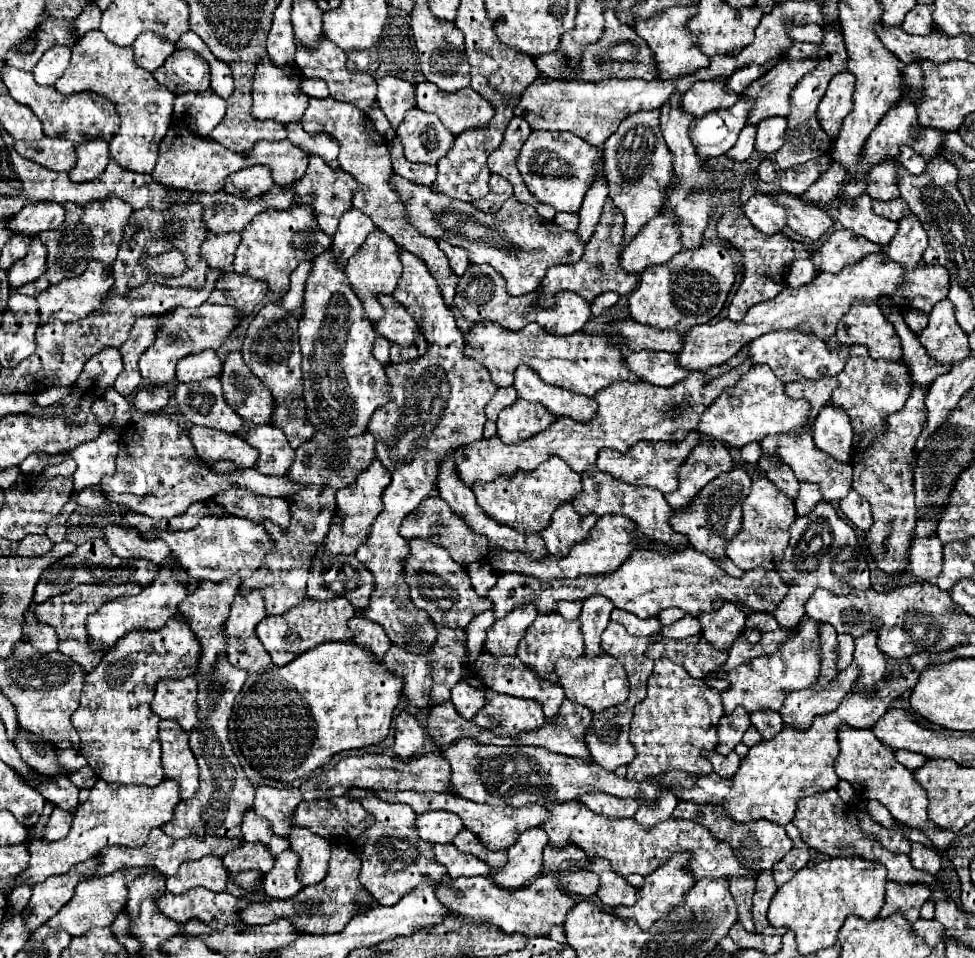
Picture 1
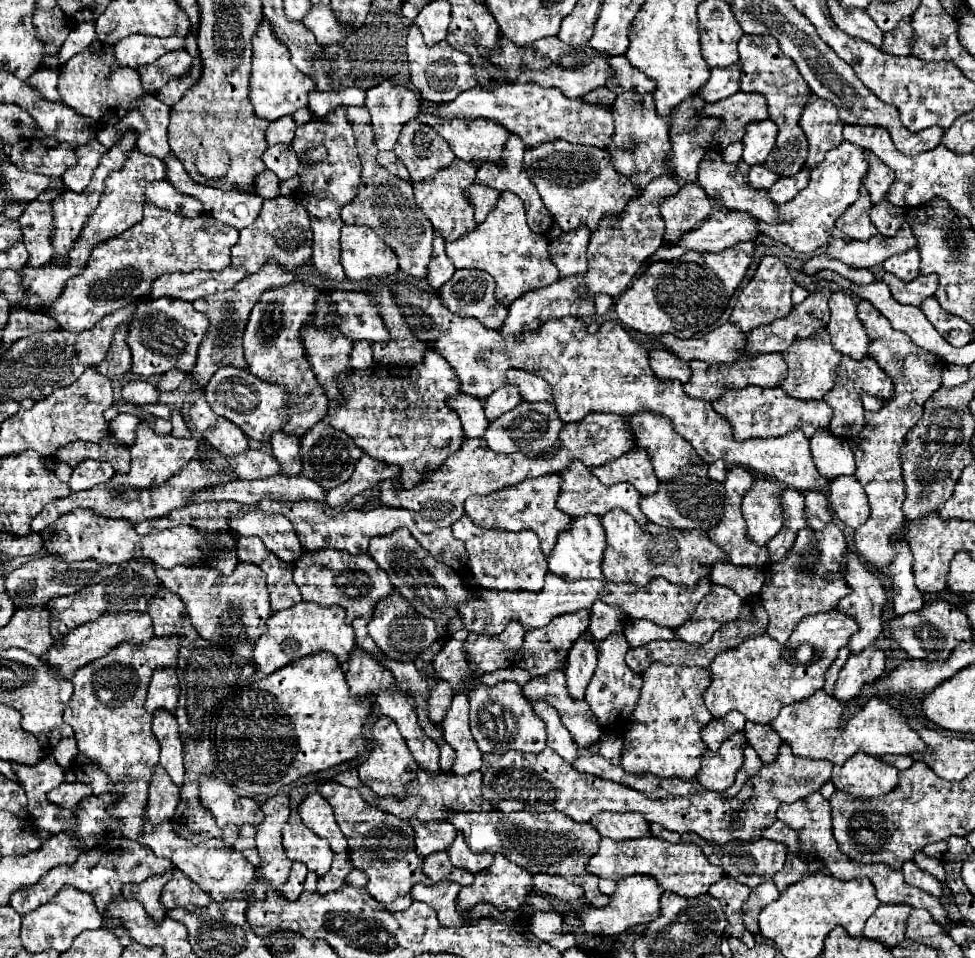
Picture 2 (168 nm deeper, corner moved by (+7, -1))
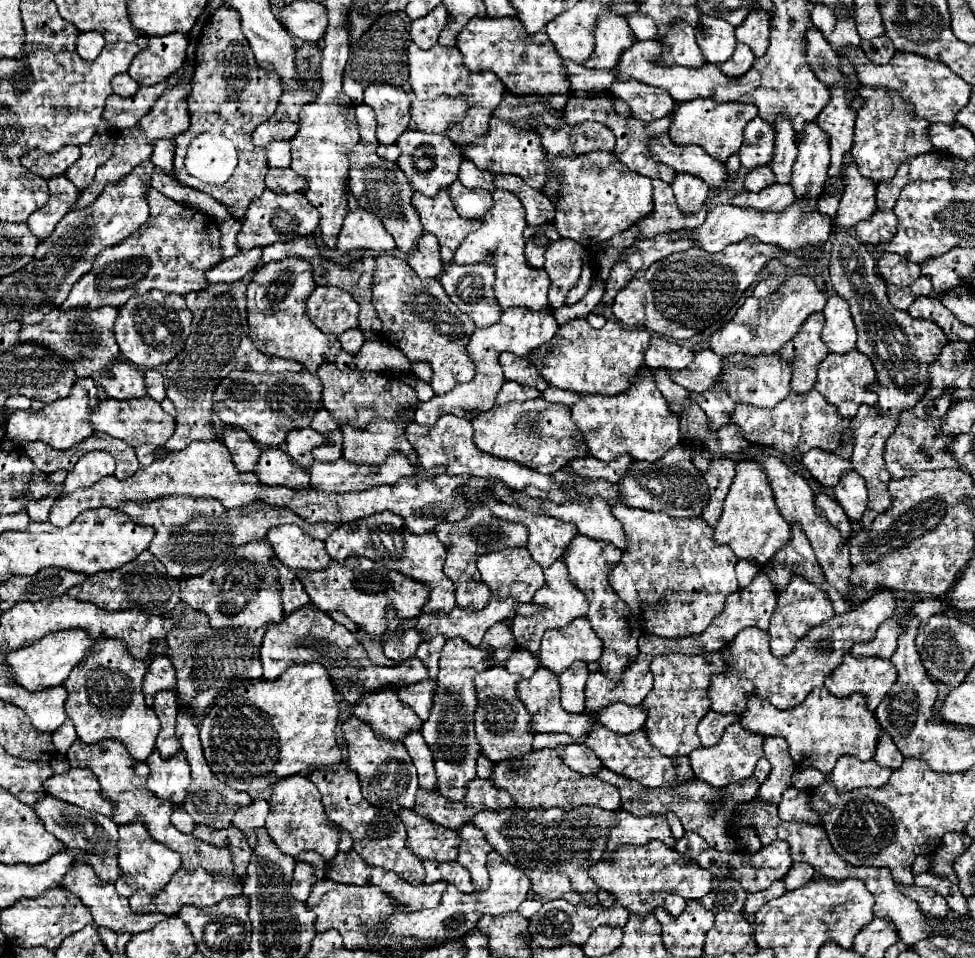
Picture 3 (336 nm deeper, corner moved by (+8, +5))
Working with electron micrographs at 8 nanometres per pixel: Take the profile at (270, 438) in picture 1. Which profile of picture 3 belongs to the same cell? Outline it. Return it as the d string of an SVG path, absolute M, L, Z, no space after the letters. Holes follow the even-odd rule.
M296 429L286 437L286 453L304 469L310 469L314 457L312 451L322 445L330 445L332 441L314 429Z

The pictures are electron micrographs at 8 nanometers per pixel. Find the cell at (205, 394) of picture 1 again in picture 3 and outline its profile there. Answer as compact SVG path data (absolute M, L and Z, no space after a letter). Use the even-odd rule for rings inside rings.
M224 429L220 435L222 443L228 447L230 455L232 455L232 463L236 465L236 469L240 473L256 473L256 463L260 457L260 447L248 437L248 433L244 433L242 429Z

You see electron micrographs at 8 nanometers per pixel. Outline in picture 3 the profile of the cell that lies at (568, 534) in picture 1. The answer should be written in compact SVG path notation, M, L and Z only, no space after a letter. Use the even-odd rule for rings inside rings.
M578 535L576 541L572 541L572 545L568 545L564 553L570 581L588 597L590 611L586 619L590 621L598 637L604 641L604 653L598 663L600 663L602 673L612 681L620 681L628 663L638 657L638 639L642 635L642 627L638 627L638 621L632 619L630 609L624 603L620 603L616 593L608 585L608 575L612 567L620 563L620 557L622 557L620 549L612 549L612 545L604 541L592 541L584 535Z

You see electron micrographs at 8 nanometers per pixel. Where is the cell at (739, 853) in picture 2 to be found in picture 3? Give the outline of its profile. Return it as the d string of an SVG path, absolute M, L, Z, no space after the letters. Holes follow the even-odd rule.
M686 833L678 841L676 851L682 853L684 857L688 857L688 861L694 861L696 865L708 869L714 877L730 877L730 879L740 881L740 885L744 887L746 893L758 893L758 891L768 889L774 881L784 879L784 875L788 873L788 869L794 863L786 841L774 841L772 845L766 845L752 855L742 855L742 853L720 853L720 851L712 849L698 833Z

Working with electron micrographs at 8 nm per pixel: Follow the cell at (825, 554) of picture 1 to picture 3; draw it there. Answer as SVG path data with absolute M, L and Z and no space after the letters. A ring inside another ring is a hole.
M800 575L792 577L790 585L778 593L776 613L772 613L772 621L768 627L772 655L774 657L790 655L794 651L796 641L800 641L808 633L808 629L812 629L832 617L834 617L832 601L828 601L828 597L824 597L824 593L820 593L820 589L816 589L816 585L812 585L810 581L804 581L804 577L800 577Z

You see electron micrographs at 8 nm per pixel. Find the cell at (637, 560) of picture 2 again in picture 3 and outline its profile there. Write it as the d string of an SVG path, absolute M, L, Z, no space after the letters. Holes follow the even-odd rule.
M620 503L612 507L612 513L622 523L628 537L628 549L622 553L620 565L616 565L616 569L612 569L608 577L616 595L630 607L632 615L640 621L646 633L658 637L684 637L702 633L710 625L712 617L716 617L724 609L726 597L738 589L735 573L738 559L732 549L720 547L716 545L716 541L712 541L712 527L702 517L674 519L664 513L628 509Z

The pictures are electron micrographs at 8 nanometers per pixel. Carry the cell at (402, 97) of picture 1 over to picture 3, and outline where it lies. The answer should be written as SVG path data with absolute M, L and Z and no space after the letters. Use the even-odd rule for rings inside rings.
M368 85L364 89L364 103L376 111L378 141L392 145L408 127L410 97L404 89L392 85Z

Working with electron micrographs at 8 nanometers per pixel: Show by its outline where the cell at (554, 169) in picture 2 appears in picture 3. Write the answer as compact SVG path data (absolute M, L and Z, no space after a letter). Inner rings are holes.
M586 153L580 157L548 157L548 175L562 175L562 197L556 203L554 227L560 237L584 247L608 241L654 211L652 181L624 169L612 153Z

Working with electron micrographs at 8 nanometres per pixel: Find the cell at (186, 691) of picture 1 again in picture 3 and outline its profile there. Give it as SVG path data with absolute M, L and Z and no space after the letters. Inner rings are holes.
M156 655L148 667L148 673L142 681L142 693L146 697L146 703L152 707L154 695L162 689L174 689L176 687L176 671L170 663L170 659Z

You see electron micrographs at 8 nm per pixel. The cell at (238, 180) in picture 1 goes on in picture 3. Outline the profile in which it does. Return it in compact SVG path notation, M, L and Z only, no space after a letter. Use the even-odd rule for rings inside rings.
M268 169L266 187L274 193L304 193L308 181L298 173L292 173L292 169Z

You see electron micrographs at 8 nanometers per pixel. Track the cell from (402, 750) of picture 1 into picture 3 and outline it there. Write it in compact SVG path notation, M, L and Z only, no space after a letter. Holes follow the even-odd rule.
M354 715L342 723L342 735L348 747L348 767L358 773L364 799L374 807L386 807L390 811L398 811L404 807L412 809L418 789L418 777L404 745L400 741L378 739L372 733L370 725Z

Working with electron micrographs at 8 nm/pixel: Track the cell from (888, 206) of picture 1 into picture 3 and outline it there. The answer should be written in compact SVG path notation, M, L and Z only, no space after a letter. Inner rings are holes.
M876 211L870 219L860 221L854 229L862 243L880 245L880 243L892 241L892 237L896 235L896 227L898 227L898 219L894 211L888 211L888 213Z

